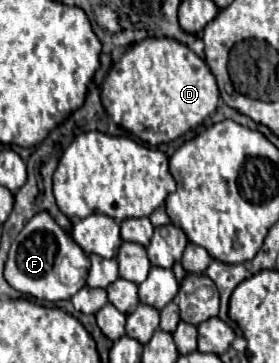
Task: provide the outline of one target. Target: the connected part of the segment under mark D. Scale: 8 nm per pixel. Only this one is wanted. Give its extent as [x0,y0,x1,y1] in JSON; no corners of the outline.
[101,37,219,147]

